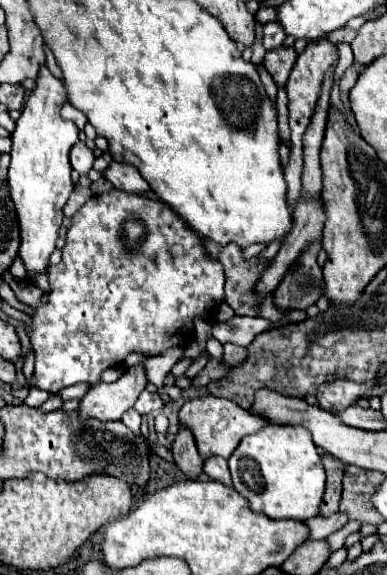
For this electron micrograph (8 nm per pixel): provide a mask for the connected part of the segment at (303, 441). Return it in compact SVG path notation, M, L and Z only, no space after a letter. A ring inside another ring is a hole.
M267 424L259 432L245 436L229 458L229 470L233 476L233 488L245 496L255 512L263 512L269 518L295 518L309 520L319 514L319 504L325 492L325 470L321 456L315 450L311 434L301 426Z

